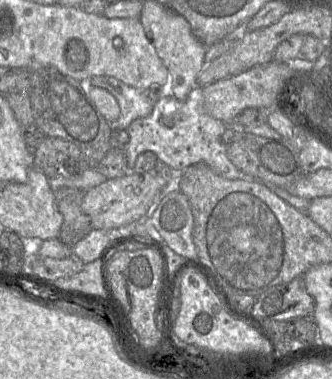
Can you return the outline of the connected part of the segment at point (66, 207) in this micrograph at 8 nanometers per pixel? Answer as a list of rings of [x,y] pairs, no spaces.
[[[63,187],[54,191],[57,210],[63,216],[58,239],[71,247],[84,237],[91,229],[90,217],[82,210],[85,191]]]

